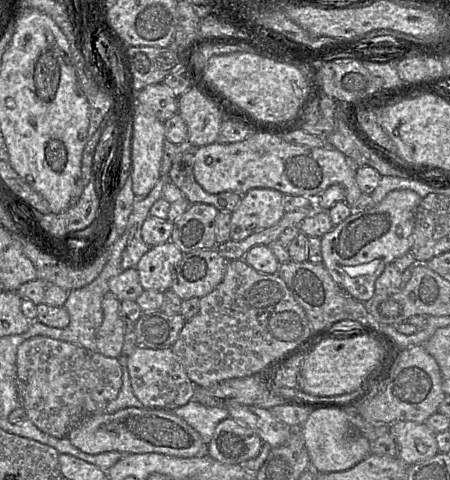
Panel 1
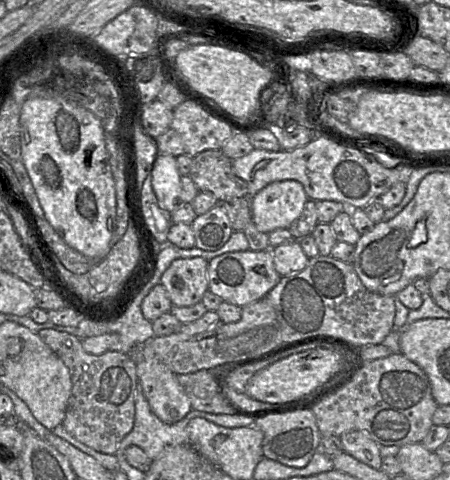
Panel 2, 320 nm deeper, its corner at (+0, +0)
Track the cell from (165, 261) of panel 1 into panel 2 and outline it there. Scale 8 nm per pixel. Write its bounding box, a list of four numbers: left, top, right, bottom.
[160,257,208,307]

